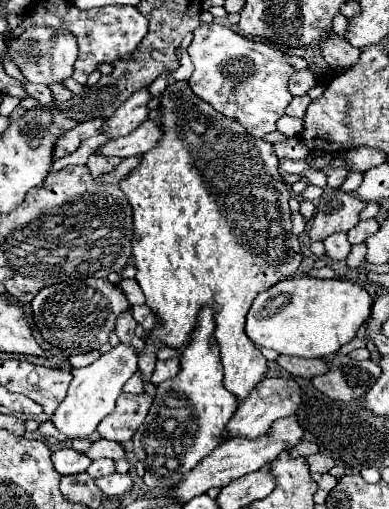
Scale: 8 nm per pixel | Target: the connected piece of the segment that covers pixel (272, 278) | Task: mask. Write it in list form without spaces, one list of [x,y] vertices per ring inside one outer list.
[[[169,77],[169,83],[165,87],[165,91],[159,97],[159,125],[163,131],[163,137],[159,139],[159,145],[147,153],[143,153],[141,163],[137,169],[133,169],[125,179],[119,181],[119,189],[125,193],[131,209],[133,209],[133,239],[131,239],[131,253],[135,257],[135,267],[137,267],[137,283],[141,285],[145,297],[147,297],[147,305],[149,309],[153,309],[153,313],[157,313],[157,317],[161,317],[161,321],[165,321],[165,325],[161,329],[157,329],[157,337],[165,337],[165,341],[169,341],[169,347],[175,349],[183,349],[189,341],[189,335],[193,331],[193,325],[197,321],[197,313],[203,305],[213,307],[215,311],[215,339],[221,345],[221,361],[225,367],[225,387],[241,401],[245,399],[245,395],[249,395],[249,389],[253,389],[253,385],[257,385],[257,381],[265,379],[267,373],[267,359],[261,355],[261,351],[257,351],[257,347],[253,345],[253,341],[245,335],[245,315],[253,303],[253,299],[269,289],[271,285],[275,285],[281,279],[291,277],[301,263],[301,249],[299,249],[299,241],[291,231],[291,217],[289,217],[289,189],[287,185],[281,181],[281,175],[277,173],[277,165],[279,159],[275,155],[275,149],[271,143],[267,143],[265,139],[253,137],[249,133],[243,131],[243,127],[231,119],[225,117],[221,113],[217,113],[207,101],[201,101],[195,93],[191,93],[191,87],[187,81],[175,81]]]

